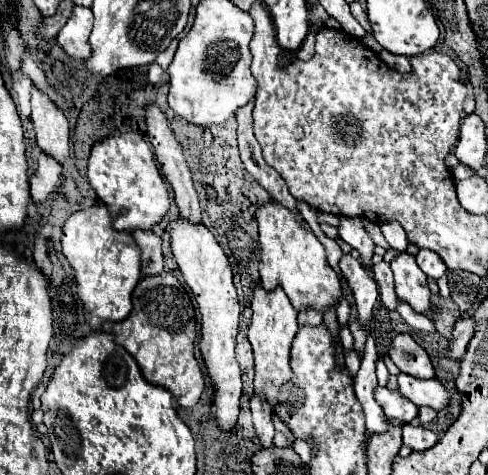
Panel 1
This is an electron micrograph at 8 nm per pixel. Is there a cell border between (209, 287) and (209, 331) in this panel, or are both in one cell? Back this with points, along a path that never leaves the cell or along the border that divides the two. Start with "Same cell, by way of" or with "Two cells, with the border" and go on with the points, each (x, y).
Same cell, by way of (212, 309)

